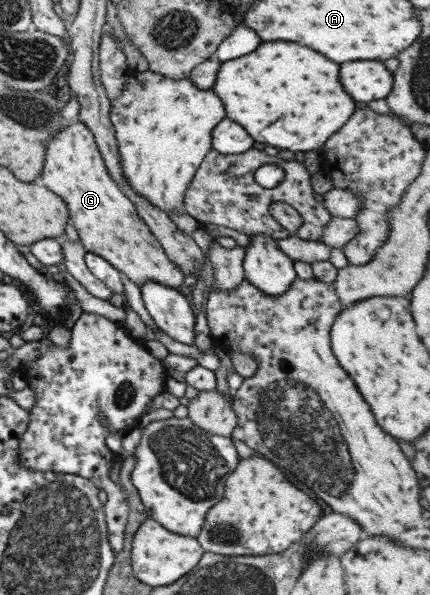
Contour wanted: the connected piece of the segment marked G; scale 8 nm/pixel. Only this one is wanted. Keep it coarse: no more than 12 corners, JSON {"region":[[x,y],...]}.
{"region":[[83,122],[39,176],[87,252],[140,288],[175,289],[168,258]]}

